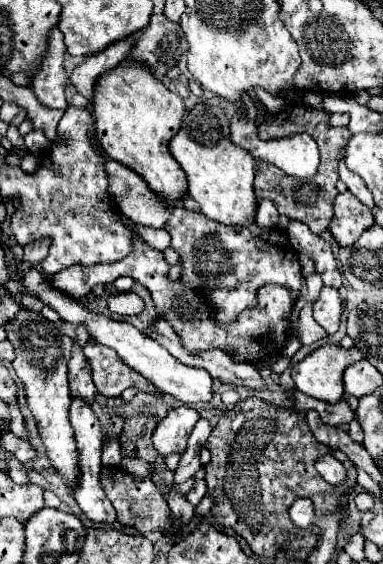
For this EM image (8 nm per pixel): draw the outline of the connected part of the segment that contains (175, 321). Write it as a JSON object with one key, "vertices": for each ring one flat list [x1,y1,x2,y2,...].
{"vertices":[[138,239,134,255,126,255,126,259,120,259,118,263,98,263,98,267,78,267,76,263,76,267,68,267,66,271,52,275,52,285,66,291,68,295,74,295,74,299,84,299,94,285,114,283,118,277,128,275,150,291,158,317,166,319,174,327,174,331,178,331,182,345,190,353,222,349,232,357,234,363,258,363,260,359,278,355,288,343,292,335,290,317,294,313,294,299,290,291,286,291,286,287,264,285,262,289,258,289,256,307,242,311,242,315,238,315,236,319,236,325,230,323,226,327,218,327,218,323,214,323,214,315,206,315,206,303,198,299,198,293,190,291,190,287,182,287,182,281,168,281,168,271,170,265,166,263,164,253]]}

